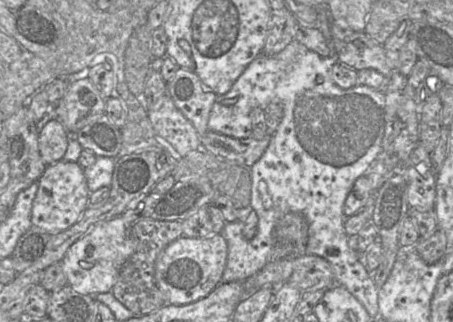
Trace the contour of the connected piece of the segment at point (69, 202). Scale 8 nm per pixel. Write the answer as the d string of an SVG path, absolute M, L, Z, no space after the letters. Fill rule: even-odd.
M61 160L48 165L38 181L38 190L32 203L31 222L49 233L58 233L73 226L88 208L90 191L84 168L79 163Z

